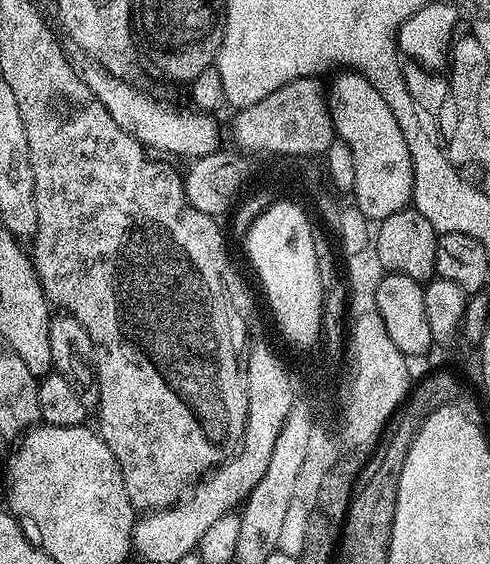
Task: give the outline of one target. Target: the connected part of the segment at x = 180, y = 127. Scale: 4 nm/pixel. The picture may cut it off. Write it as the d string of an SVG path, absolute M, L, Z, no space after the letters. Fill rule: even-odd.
M82 61L79 73L94 96L105 106L113 120L123 130L148 149L161 150L185 157L185 160L199 159L220 149L219 130L213 125L210 115L196 112L187 107L183 110L159 102L133 85L124 77L115 76L95 61Z

